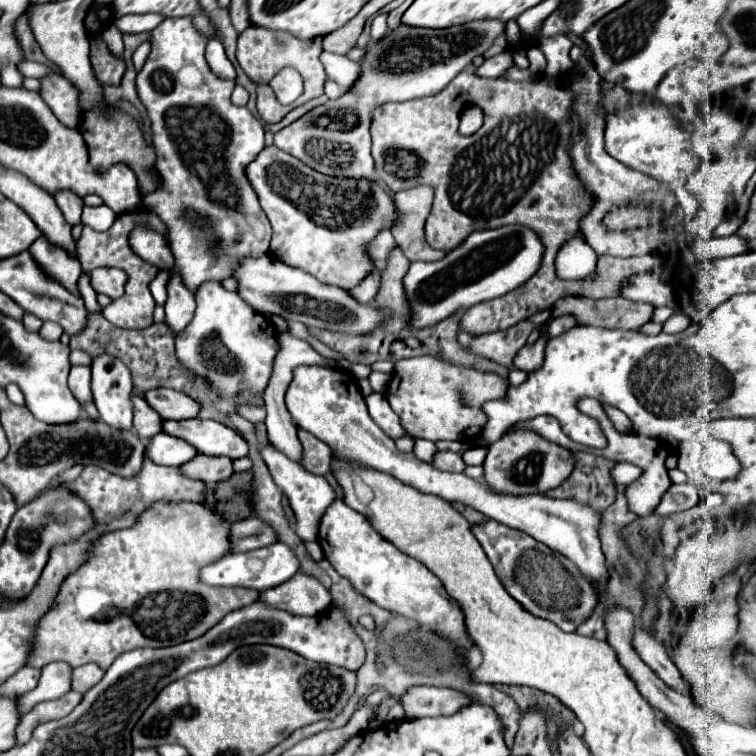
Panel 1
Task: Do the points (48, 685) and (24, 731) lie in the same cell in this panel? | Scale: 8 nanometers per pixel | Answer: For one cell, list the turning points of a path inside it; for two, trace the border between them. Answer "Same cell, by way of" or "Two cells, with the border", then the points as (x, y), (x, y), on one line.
Two cells, with the border (23, 714), (29, 713), (31, 708), (34, 708), (42, 701), (59, 699), (72, 690)

